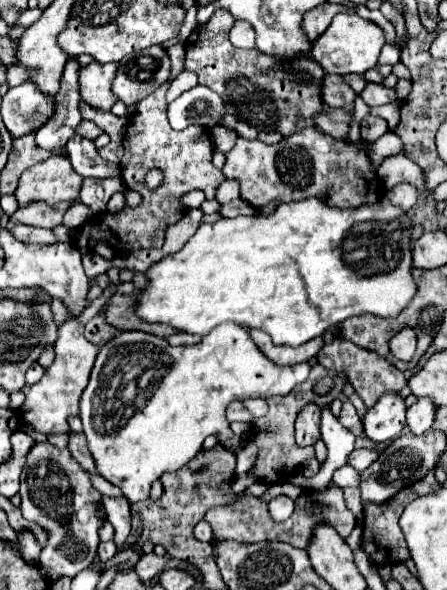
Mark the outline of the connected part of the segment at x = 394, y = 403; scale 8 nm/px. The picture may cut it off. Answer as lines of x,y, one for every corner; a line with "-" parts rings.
398,392
384,394
374,408
370,408
364,416
364,434
372,442
394,440
402,434
406,424
406,406

